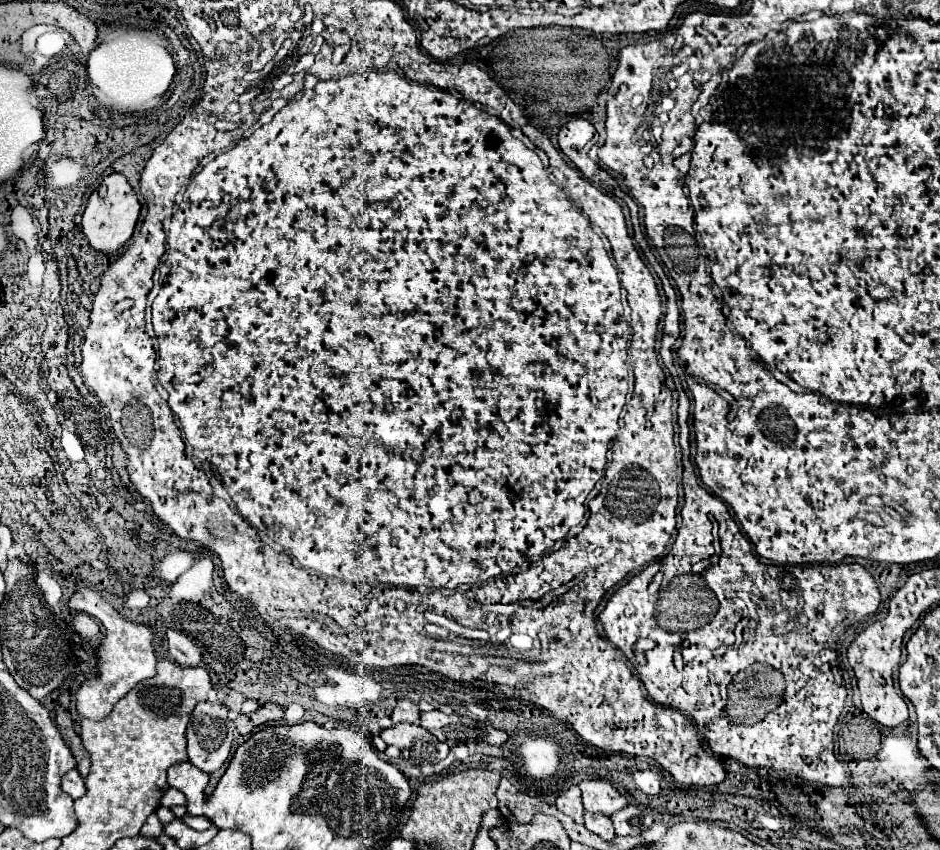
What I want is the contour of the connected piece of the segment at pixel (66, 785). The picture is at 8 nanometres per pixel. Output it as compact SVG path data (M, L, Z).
M71 769L69 773L63 775L63 779L61 779L61 789L63 789L67 795L71 795L73 799L79 799L79 797L85 795L85 783L83 783L83 777L79 775L77 769Z

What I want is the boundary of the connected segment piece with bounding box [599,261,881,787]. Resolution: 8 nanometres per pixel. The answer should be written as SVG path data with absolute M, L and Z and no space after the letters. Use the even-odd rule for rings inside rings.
M651 261L651 265L653 266L653 269L654 269L655 273L657 275L659 275L659 279L661 279L661 285L663 285L663 291L665 291L665 295L667 295L667 311L665 311L665 333L663 333L663 341L661 341L661 357L663 357L663 363L665 363L665 367L667 367L667 369L669 369L669 371L671 371L671 375L673 375L673 379L675 379L675 385L677 385L677 393L679 393L679 411L677 411L677 415L679 415L679 419L677 419L677 421L679 421L679 429L681 429L681 431L679 431L679 443L681 443L681 451L683 451L683 465L685 465L685 471L683 471L683 476L682 476L682 483L683 483L683 491L684 491L684 500L685 500L685 502L684 502L684 505L683 505L683 508L682 508L683 511L681 511L681 513L683 513L683 517L687 517L687 509L689 509L689 505L691 505L691 511L707 511L707 515L713 515L713 517L715 518L715 520L718 522L718 525L719 525L719 538L720 538L721 547L722 547L722 554L721 554L721 557L720 557L720 560L719 560L718 563L712 564L702 574L697 574L697 575L695 575L695 573L683 573L683 565L679 565L679 563L677 563L677 561L675 561L675 559L677 559L677 557L673 557L673 555L667 555L667 557L669 557L669 559L661 559L661 561L657 561L657 563L653 563L653 565L649 565L649 567L645 567L645 569L643 569L643 571L641 571L641 573L639 573L639 575L635 575L635 577L633 577L633 579L631 579L631 581L629 581L629 583L627 583L627 585L623 585L623 587L621 587L621 589L619 589L619 591L615 591L615 593L613 593L613 595L611 595L611 597L609 597L609 601L607 601L607 605L605 605L605 609L603 609L603 611L601 611L601 615L599 615L599 621L601 621L601 623L603 623L603 629L605 629L605 635L607 635L607 639L609 639L609 641L611 641L611 643L615 643L615 645L617 647L622 649L623 653L625 655L627 655L627 659L629 659L629 661L631 661L631 663L633 663L633 665L635 665L635 669L637 669L637 671L639 671L639 677L641 677L641 681L643 681L643 683L645 683L645 687L647 687L647 691L649 691L649 695L651 695L651 697L653 697L653 701L657 701L657 703L661 703L661 705L667 705L667 707L673 707L673 709L677 709L677 711L681 711L681 713L683 713L683 715L691 715L691 717L693 717L693 719L695 719L695 723L697 723L697 729L699 729L699 733L703 733L703 735L705 735L705 738L707 739L707 742L709 743L709 747L711 748L713 753L715 753L718 756L727 757L727 759L737 759L737 761L741 761L741 763L743 763L743 765L747 765L747 767L769 767L769 769L777 769L777 771L789 771L789 773L793 773L793 775L797 775L797 777L801 777L801 779L805 779L805 781L813 781L813 783L823 783L823 785L829 785L829 787L841 787L841 785L843 785L843 781L845 781L845 769L843 769L843 767L841 767L841 763L839 763L839 761L837 761L837 759L835 759L835 755L834 755L834 751L833 751L834 750L833 749L834 748L833 727L835 727L835 723L837 723L837 719L839 719L839 715L841 715L841 711L843 711L843 703L845 703L845 697L847 697L847 689L845 689L845 683L843 683L843 673L841 673L841 667L839 667L839 663L837 663L837 651L835 651L835 649L833 649L833 645L835 645L835 641L837 641L837 637L839 637L839 635L841 635L841 633L843 633L843 631L845 631L845 629L847 629L847 627L849 627L849 625L853 625L853 623L857 623L857 621L859 621L859 619L861 619L861 617L865 617L865 615L871 615L871 613L875 613L875 611L877 611L877 607L879 607L879 599L881 599L881 595L879 595L879 589L877 589L877 583L875 583L875 581L873 581L873 578L875 579L875 577L871 577L871 575L873 576L873 573L875 573L875 571L873 571L873 567L875 567L876 563L873 562L873 561L870 561L870 560L861 559L859 557L846 557L844 559L844 563L847 563L849 565L813 565L813 567L807 567L807 565L801 565L801 567L797 567L797 571L799 571L799 573L797 573L797 577L795 577L795 583L791 583L791 585L787 585L787 587L783 587L783 591L781 591L781 589L779 589L779 587L777 587L777 581L779 581L779 575L780 575L779 573L781 571L780 567L779 566L775 566L775 565L768 565L768 564L772 564L773 562L769 561L768 559L763 559L763 557L759 557L759 555L756 553L753 545L752 545L752 547L753 547L753 552L752 552L751 543L748 540L746 540L747 538L740 532L741 531L740 527L737 526L737 524L735 523L734 519L728 513L726 504L723 503L722 501L720 501L720 499L717 499L717 497L715 497L711 493L707 493L707 491L705 491L705 489L703 487L701 487L700 485L697 484L698 480L700 480L700 477L699 477L699 474L698 474L697 466L693 461L694 457L696 455L696 445L695 445L695 433L694 433L694 430L693 430L692 426L691 426L691 433L690 433L690 449L691 449L691 451L689 453L689 423L687 423L687 421L689 421L689 407L691 407L691 401L689 401L689 397L691 398L691 395L690 395L687 383L686 383L685 373L683 372L683 369L680 368L680 366L678 366L678 369L681 370L681 372L679 373L679 377L681 378L681 381L679 381L679 377L677 377L677 373L675 373L675 371L673 371L673 357L671 357L671 355L673 355L673 348L674 348L674 353L675 353L676 350L681 345L682 337L679 338L679 335L681 335L681 330L683 330L683 326L681 326L681 329L679 329L679 309L677 309L677 303L675 303L675 291L673 291L673 287L671 287L671 283L669 283L669 279L667 279L667 275L665 275L663 267L660 265L660 263L657 263L657 261ZM766 564L768 565L768 572L770 572L770 573L767 573L767 575L765 575L765 577L769 577L769 579L767 579L767 581L769 581L769 583L771 583L771 591L779 591L779 595L781 595L781 599L783 599L783 607L785 607L785 611L787 611L787 615L789 615L789 619L793 619L793 621L795 621L795 627L793 627L793 630L789 631L788 633L785 633L785 637L787 637L787 638L789 637L789 639L771 639L771 641L765 641L765 639L763 639L763 641L761 641L761 639L759 639L759 641L757 641L757 635L761 635L761 633L763 633L763 635L765 635L765 623L763 623L763 625L761 625L761 621L759 621L759 625L749 625L749 623L747 623L747 625L745 625L745 619L742 619L742 612L743 612L743 609L746 608L746 606L745 605L743 606L743 604L741 604L740 601L742 600L742 598L744 598L743 597L744 595L746 596L747 593L748 594L753 594L752 591L751 591L752 583L755 583L755 581L760 581L758 579L758 577L763 576L763 571L767 571ZM737 681L739 681L739 687L737 687L737 691L735 691L735 689L733 689L733 691L731 691L731 683L737 683ZM747 707L751 707L751 709L755 709L755 715L753 715L753 713L747 713Z

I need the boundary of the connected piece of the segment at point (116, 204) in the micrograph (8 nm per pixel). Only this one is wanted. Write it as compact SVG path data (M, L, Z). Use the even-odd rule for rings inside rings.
M111 173L109 177L103 179L99 189L89 197L87 209L83 213L83 233L91 243L91 247L103 253L115 253L117 249L123 247L123 243L131 239L139 213L141 213L141 203L129 181L121 173Z

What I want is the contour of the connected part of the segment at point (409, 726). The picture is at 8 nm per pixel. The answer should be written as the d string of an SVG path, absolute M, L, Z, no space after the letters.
M397 723L381 731L381 737L387 745L399 747L403 757L413 765L439 763L449 753L447 743L441 743L435 735L431 735L431 731L415 723Z

